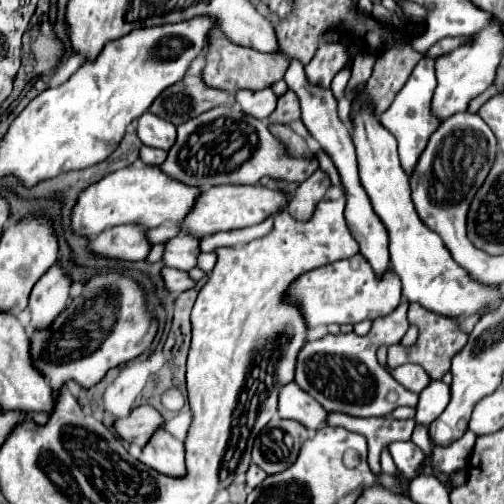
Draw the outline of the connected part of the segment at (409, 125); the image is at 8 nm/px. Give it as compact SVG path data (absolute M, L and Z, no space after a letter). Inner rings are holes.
M424 57L420 59L420 63L414 67L410 79L406 81L406 85L400 89L400 93L396 95L396 99L392 101L392 105L378 117L378 121L396 137L398 141L398 151L400 151L400 161L404 165L406 173L412 173L420 153L424 151L424 145L428 143L428 137L438 129L440 121L436 121L436 117L432 117L430 113L430 99L432 93L436 89L436 77L434 77L434 59Z

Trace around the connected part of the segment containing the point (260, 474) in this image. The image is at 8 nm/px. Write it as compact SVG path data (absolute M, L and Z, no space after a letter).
M250 463L248 471L246 471L246 483L248 483L250 487L256 487L256 485L260 485L260 481L264 481L264 477L268 477L268 475L266 475L258 465Z

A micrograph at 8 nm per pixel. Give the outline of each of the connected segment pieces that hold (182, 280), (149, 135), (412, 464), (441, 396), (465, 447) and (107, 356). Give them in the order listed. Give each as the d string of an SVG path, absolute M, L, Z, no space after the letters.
M164 267L160 275L162 275L162 279L164 279L166 289L168 289L170 293L174 293L174 295L178 295L178 293L182 293L182 291L186 291L186 289L190 289L190 287L194 285L194 281L192 281L184 271L176 271L176 269Z
M144 113L136 123L136 133L148 147L170 149L172 141L176 141L176 127L152 113Z
M396 441L388 447L388 451L390 451L396 467L402 471L402 477L406 477L406 479L416 477L416 471L420 467L420 463L424 461L424 453L416 443Z
M430 381L430 385L420 393L416 405L416 423L430 425L448 405L448 385L442 381Z
M468 431L458 441L446 447L432 444L432 454L425 458L422 474L432 476L436 473L448 473L450 475L462 467L467 467L470 453L474 449L474 441L476 441L476 435Z
M108 273L108 275L94 275L86 285L80 297L70 299L68 307L64 313L60 313L56 325L52 329L46 329L44 333L32 333L30 345L32 345L32 357L36 361L36 367L50 379L50 385L54 389L60 389L60 383L64 385L68 379L74 379L82 387L92 387L96 385L108 369L118 367L138 355L142 355L154 335L156 335L156 323L154 319L146 313L144 305L144 293L138 287L134 279L122 277L120 273Z

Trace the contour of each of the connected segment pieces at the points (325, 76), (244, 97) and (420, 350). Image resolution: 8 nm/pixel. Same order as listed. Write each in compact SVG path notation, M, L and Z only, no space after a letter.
M322 43L314 55L314 59L304 67L308 83L318 85L322 89L330 89L334 75L346 65L348 51L340 43Z
M240 89L234 93L236 103L240 105L240 109L256 119L266 119L274 109L276 109L276 95L272 93L272 89L260 89L260 91L252 91L252 89Z
M410 303L408 321L410 321L410 325L418 327L418 339L410 347L404 347L402 343L396 343L396 345L388 347L388 365L398 367L398 365L404 365L404 363L416 363L416 365L424 367L424 371L432 379L440 379L446 371L450 371L452 355L458 353L468 341L468 335L460 329L460 319L446 317L446 315L436 315L436 313L432 313L424 307L416 307L414 303Z

